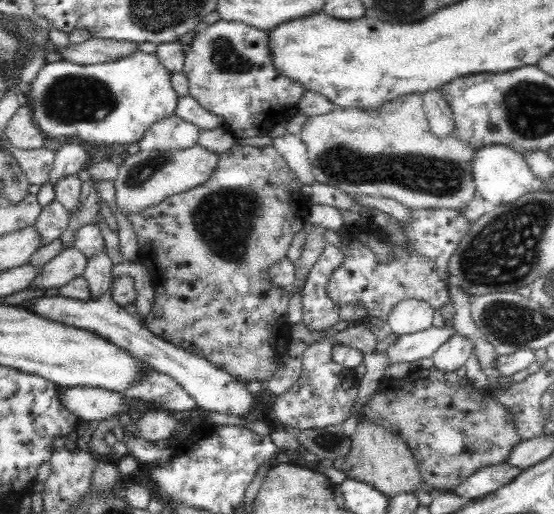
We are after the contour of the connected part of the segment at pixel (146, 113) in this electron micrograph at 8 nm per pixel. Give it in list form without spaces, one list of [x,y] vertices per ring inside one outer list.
[[[139,49],[124,58],[114,59],[114,62],[94,63],[88,66],[75,65],[71,62],[66,62],[65,60],[49,62],[44,64],[43,68],[39,70],[37,77],[32,81],[31,89],[28,93],[29,100],[27,99],[27,101],[31,110],[32,119],[41,133],[49,135],[49,137],[57,143],[79,141],[81,145],[87,143],[86,148],[92,146],[95,149],[105,148],[106,146],[108,147],[113,144],[124,145],[124,147],[135,143],[138,144],[144,136],[144,133],[152,125],[155,125],[157,122],[164,120],[165,118],[174,116],[173,110],[175,110],[178,100],[177,94],[172,90],[170,84],[170,73],[161,65],[160,60],[157,59],[153,53],[145,54],[145,52],[139,51]]]

